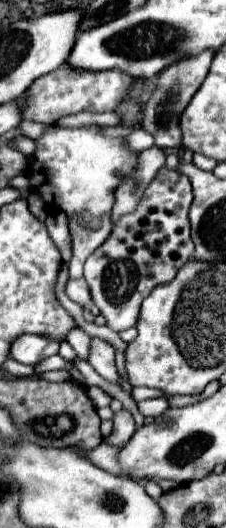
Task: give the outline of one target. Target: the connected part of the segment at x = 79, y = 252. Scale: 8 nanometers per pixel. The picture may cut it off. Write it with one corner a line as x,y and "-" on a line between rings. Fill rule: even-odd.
110,216
102,220
102,226
98,230
84,230
82,226
78,226
78,222
72,224
72,260
68,262
68,268
70,268
70,278
80,278
82,276
82,266
84,266
84,260
98,248
106,242
106,238
110,236
112,232
112,222
110,222

